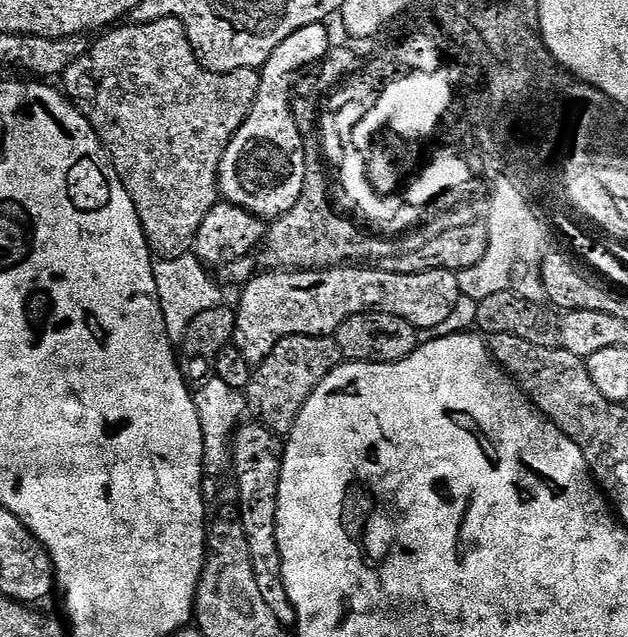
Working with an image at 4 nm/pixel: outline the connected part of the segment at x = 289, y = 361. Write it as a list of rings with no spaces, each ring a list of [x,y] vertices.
[[[287,336],[282,338],[276,343],[274,350],[270,350],[267,358],[261,364],[255,365],[252,380],[246,389],[248,412],[256,415],[253,416],[255,423],[270,429],[275,436],[287,437],[296,424],[298,414],[302,414],[310,394],[314,394],[314,390],[318,390],[318,386],[322,386],[324,379],[335,368],[339,368],[341,363],[340,347],[332,336]]]

